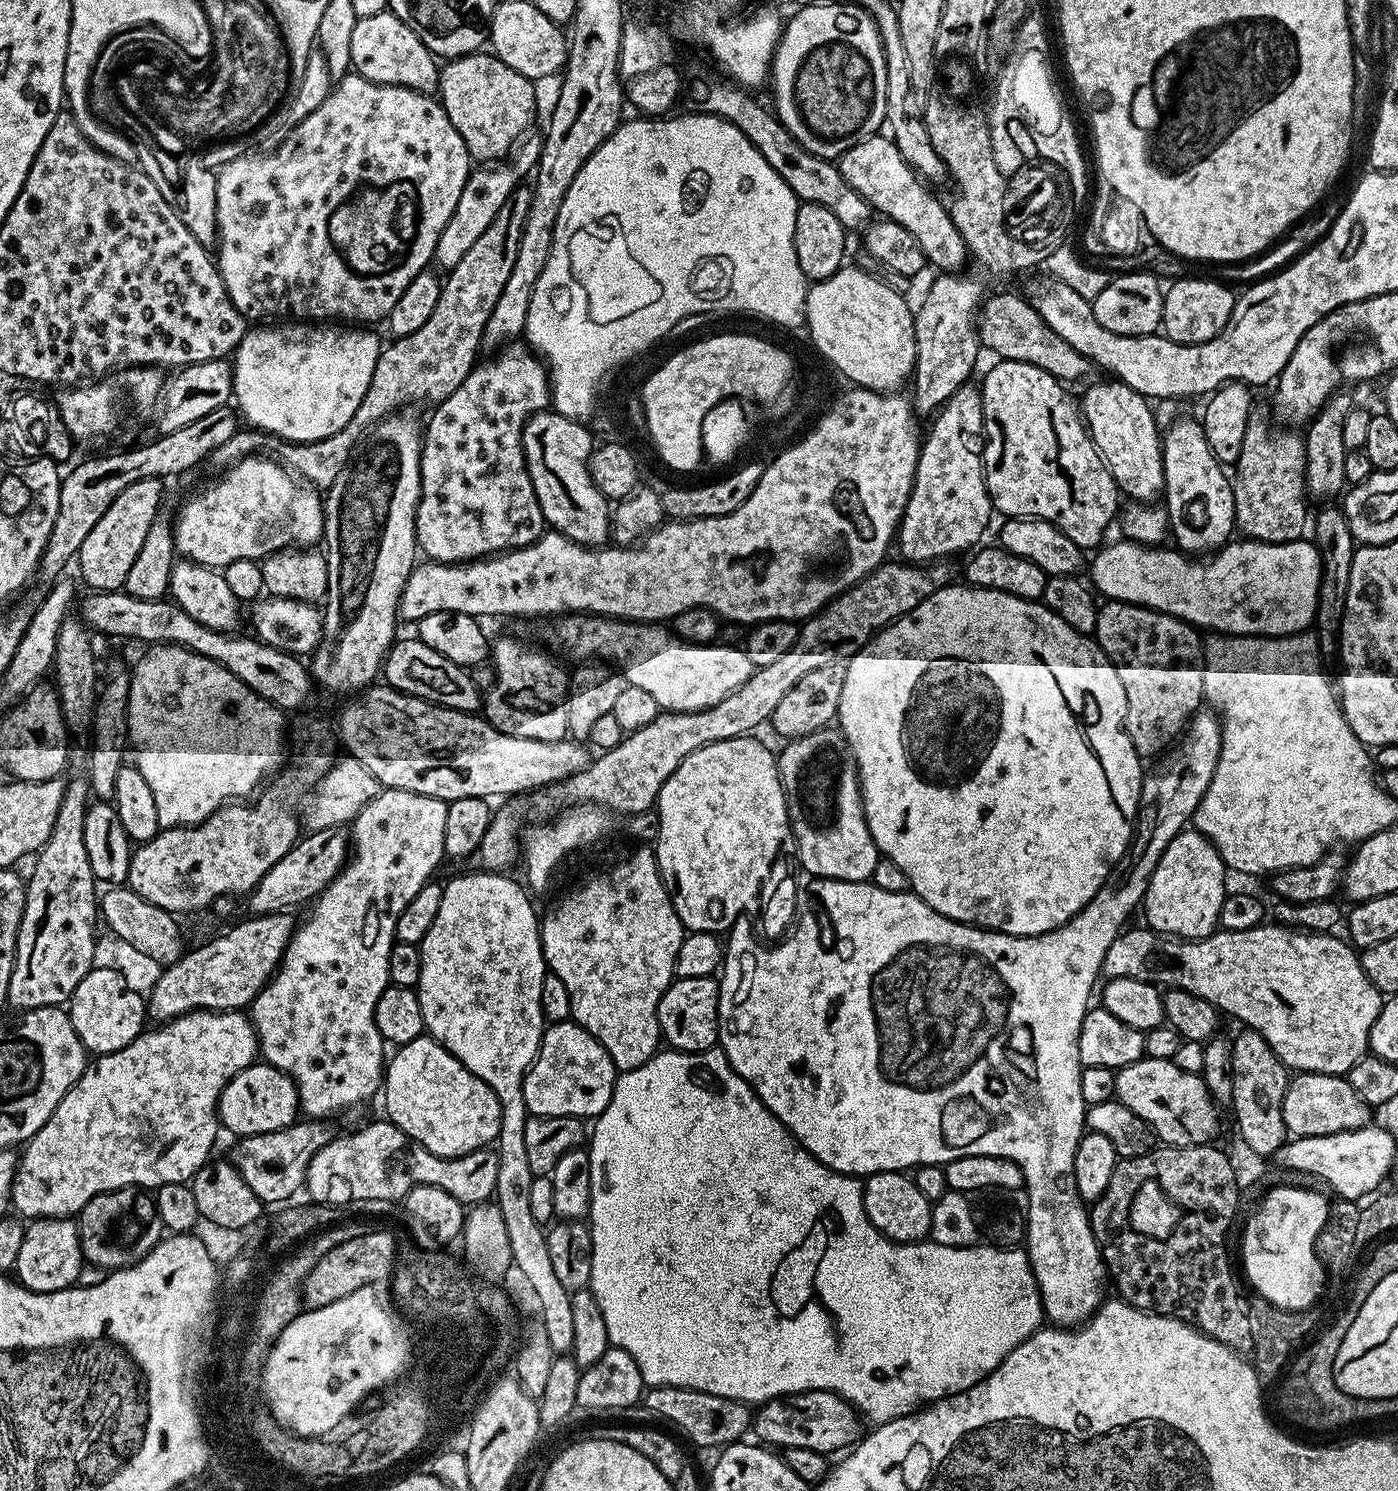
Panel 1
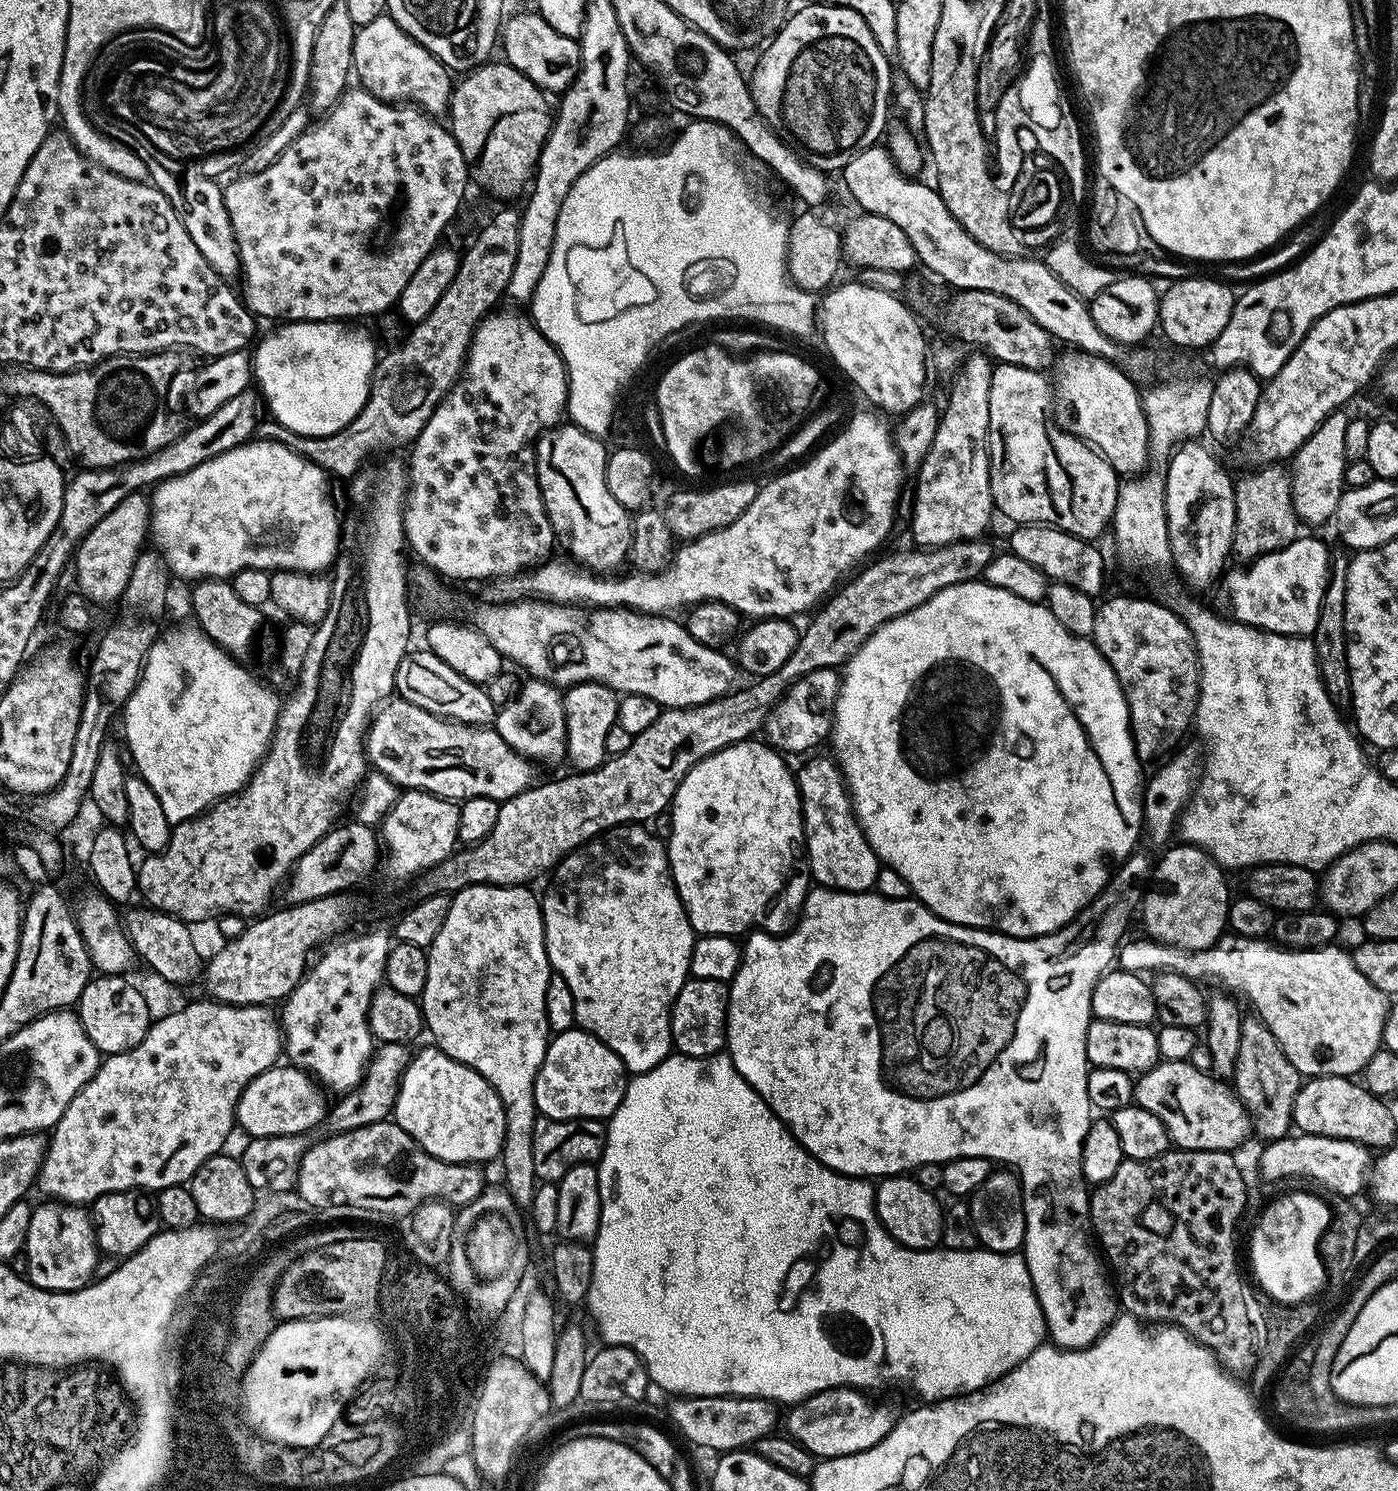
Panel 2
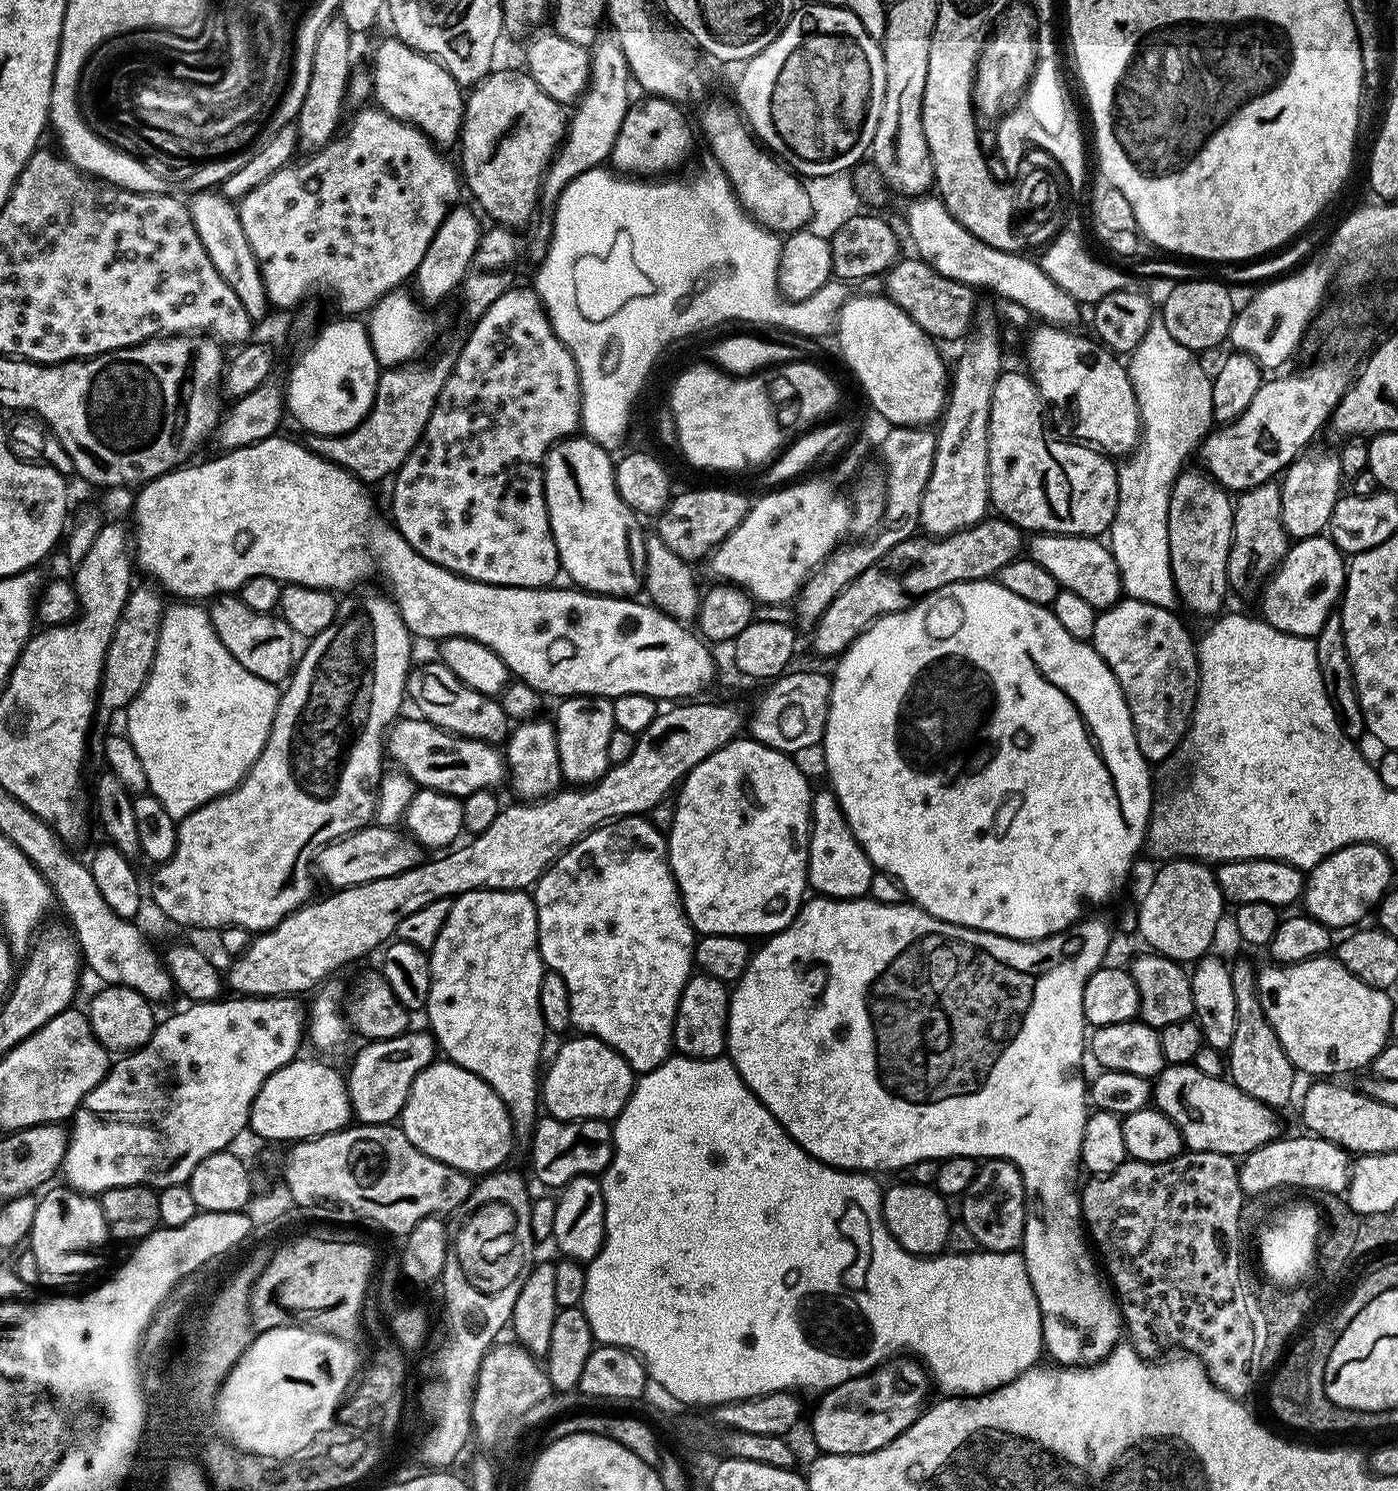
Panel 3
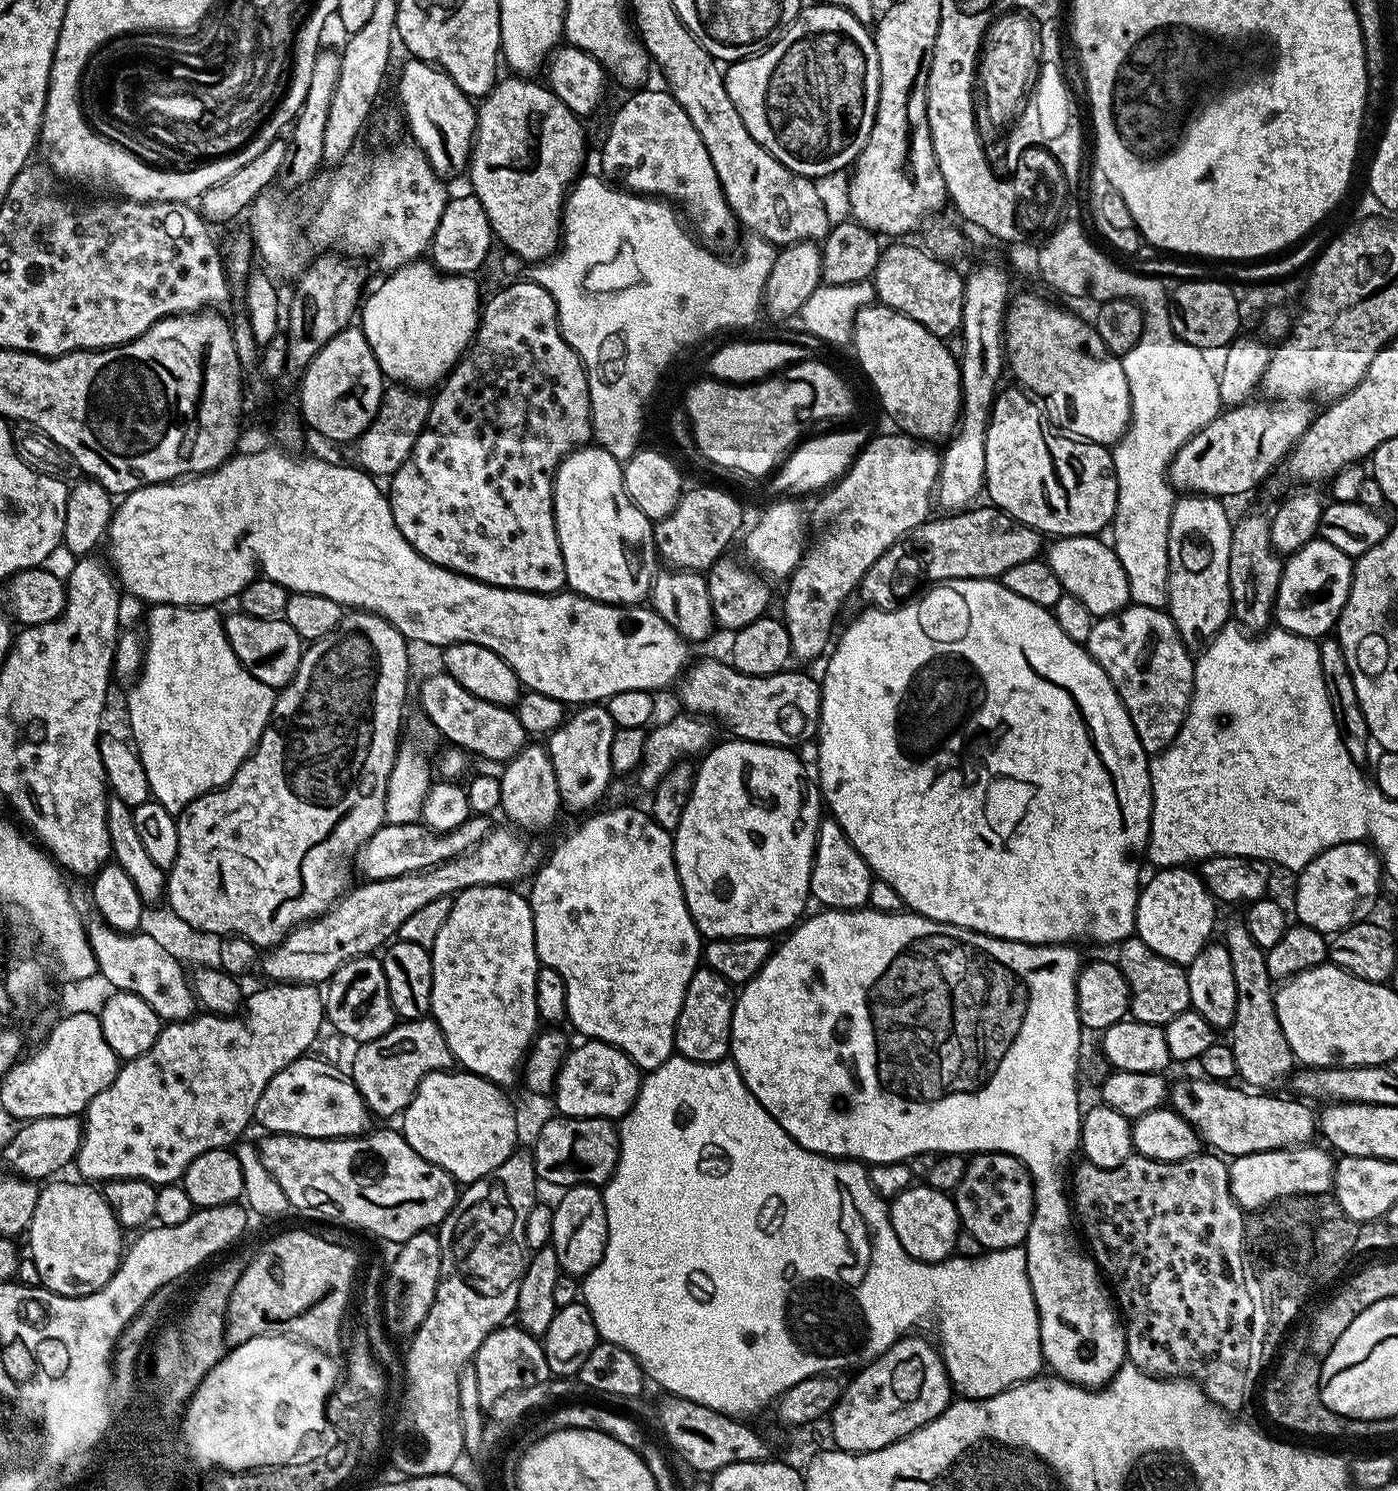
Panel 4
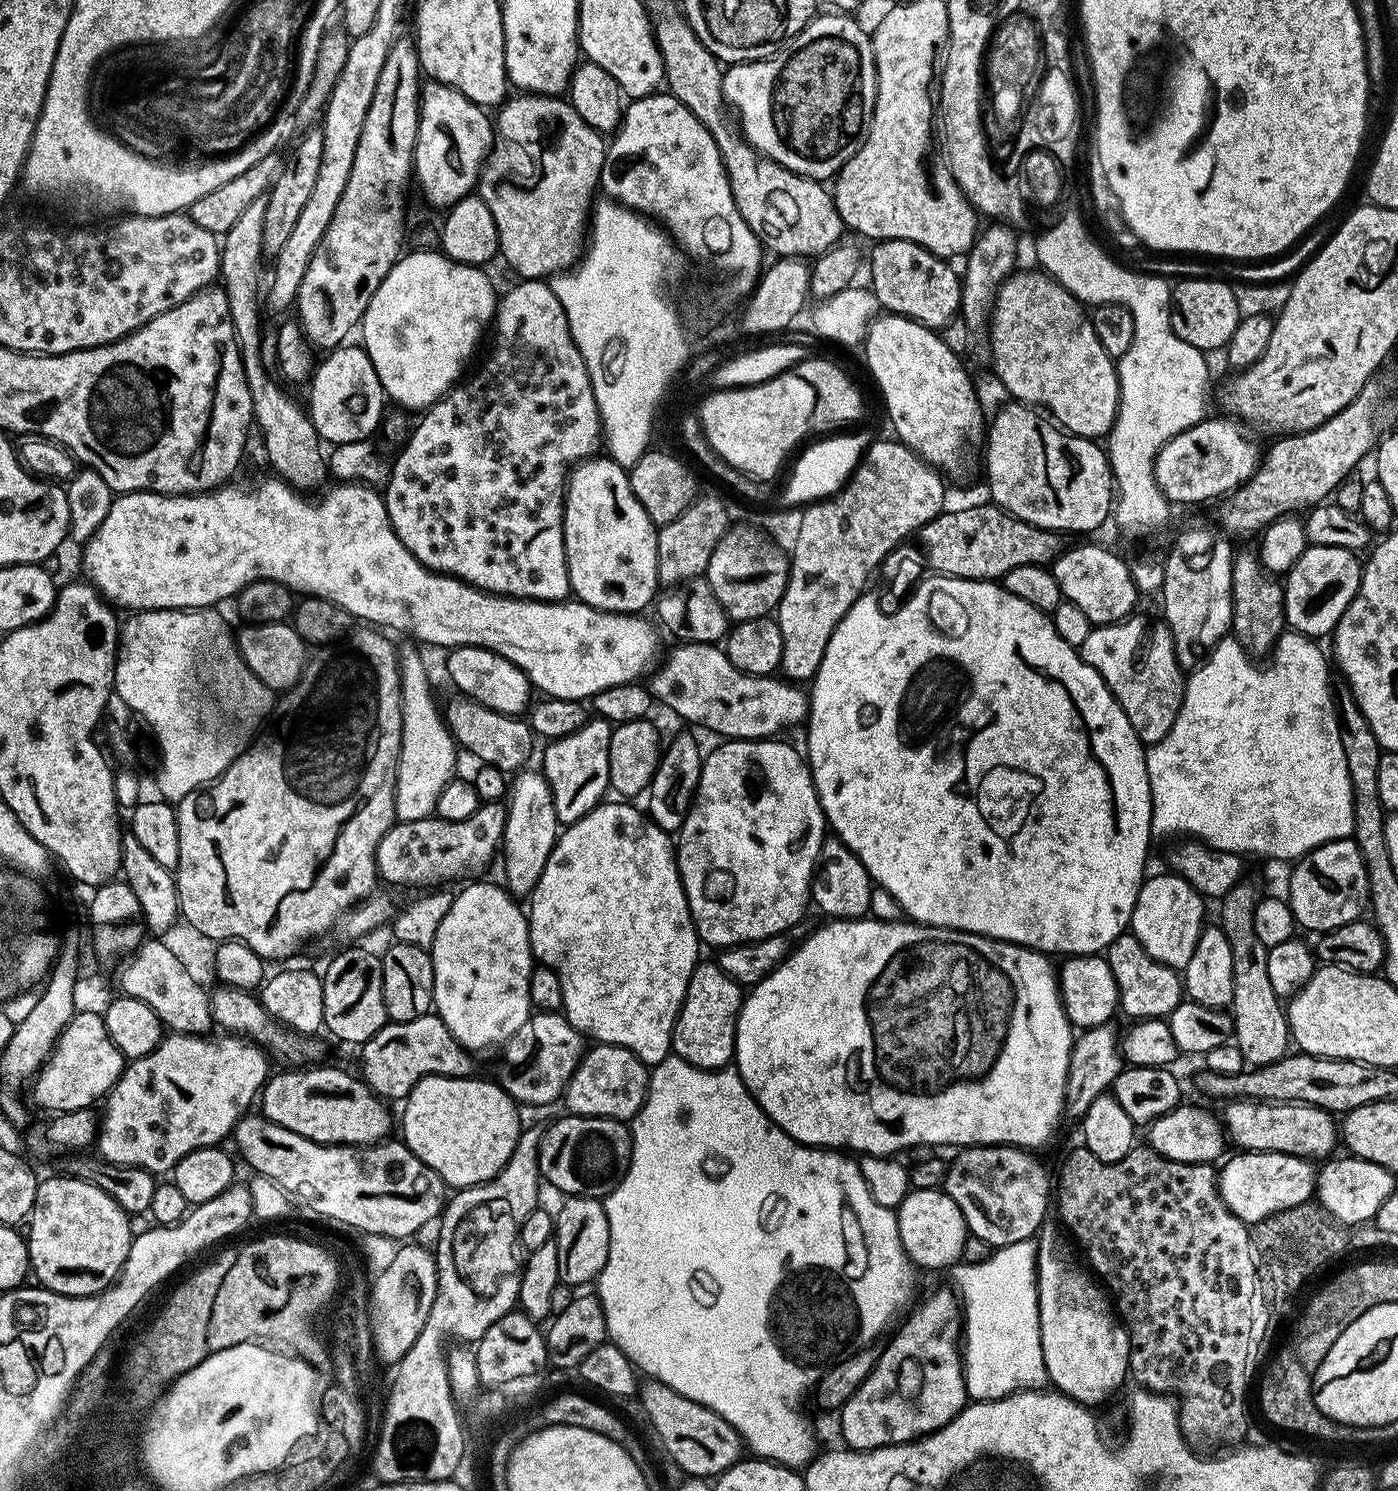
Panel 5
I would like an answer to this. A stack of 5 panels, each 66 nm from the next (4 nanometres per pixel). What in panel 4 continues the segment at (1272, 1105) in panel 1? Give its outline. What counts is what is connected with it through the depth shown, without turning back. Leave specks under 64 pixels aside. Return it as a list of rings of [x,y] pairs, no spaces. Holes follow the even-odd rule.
[[[1236,922],[1228,928],[1228,933],[1222,936],[1222,942],[1228,948],[1230,954],[1230,966],[1234,966],[1234,990],[1236,991],[1236,1009],[1232,1019],[1230,1029],[1230,1047],[1234,1054],[1234,1066],[1236,1075],[1245,1085],[1251,1086],[1256,1090],[1268,1090],[1271,1084],[1276,1084],[1294,1065],[1294,1057],[1290,1050],[1290,1042],[1286,1042],[1286,1034],[1282,1034],[1282,1026],[1278,1022],[1276,1013],[1276,997],[1274,995],[1274,981],[1266,970],[1265,949],[1250,938],[1250,930],[1242,922]]]

